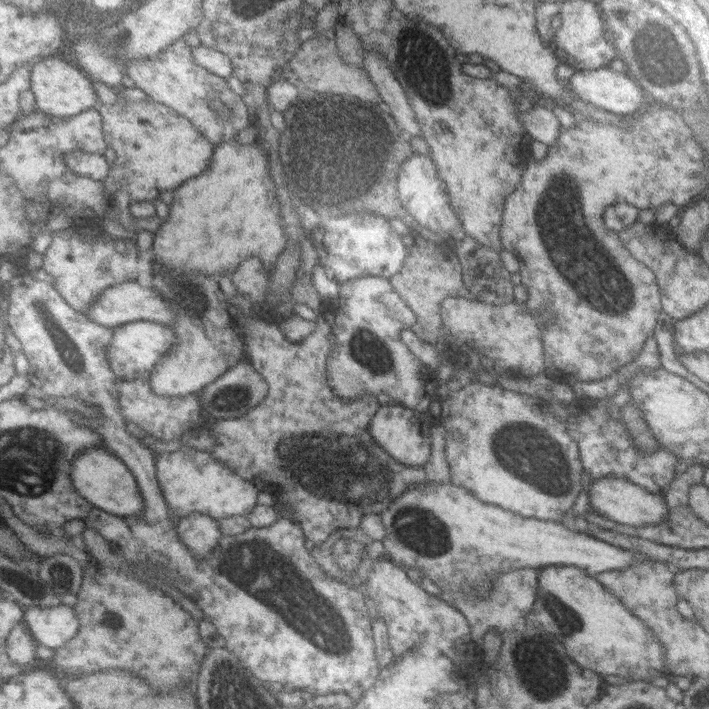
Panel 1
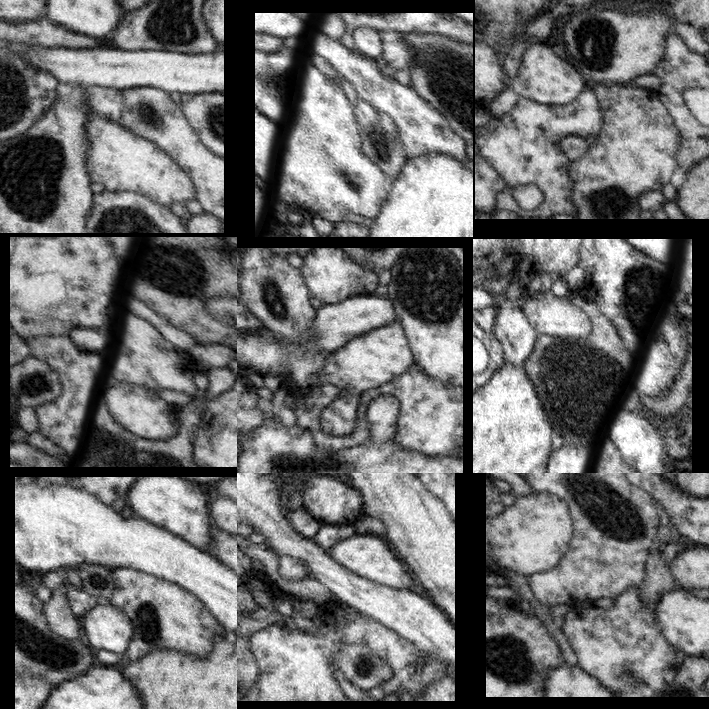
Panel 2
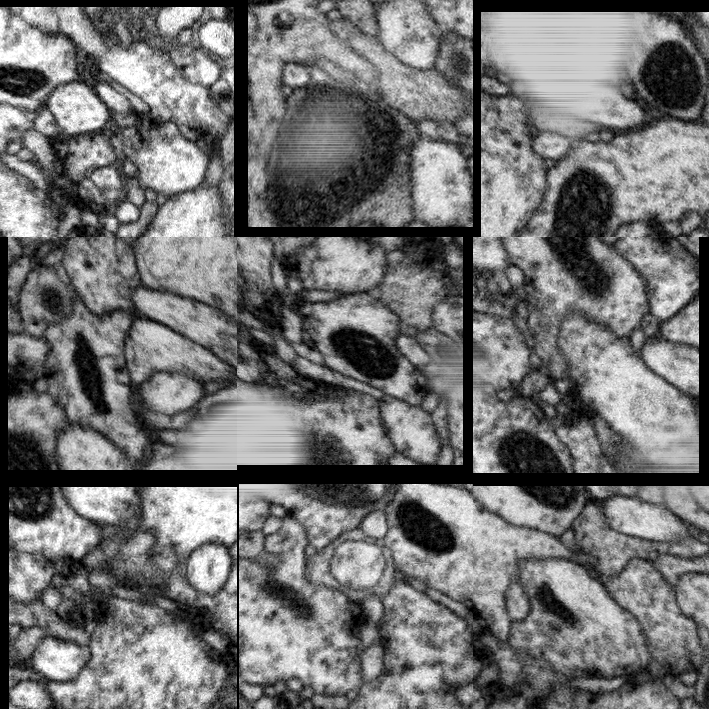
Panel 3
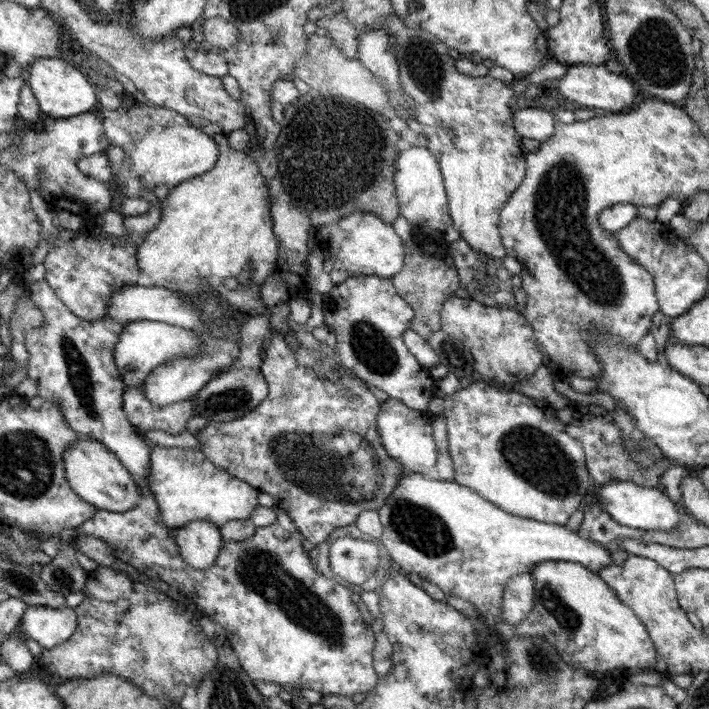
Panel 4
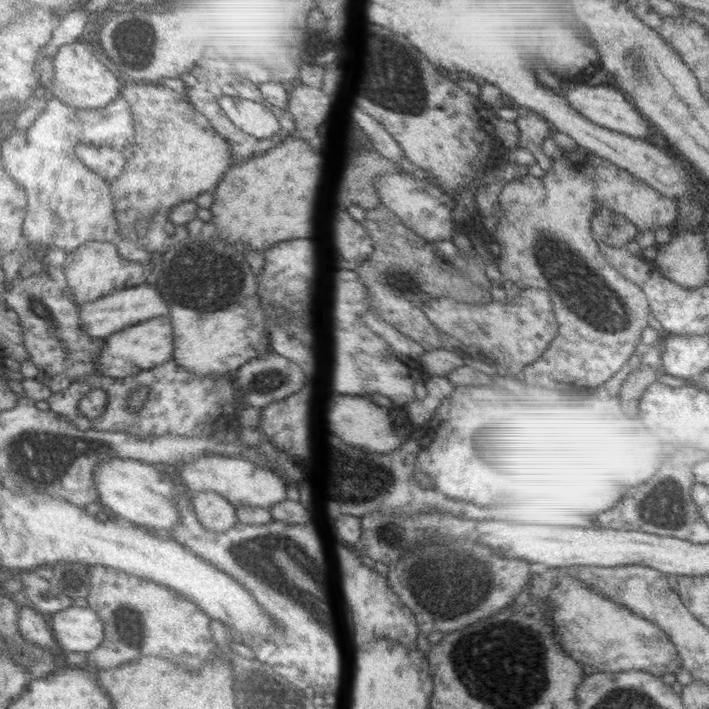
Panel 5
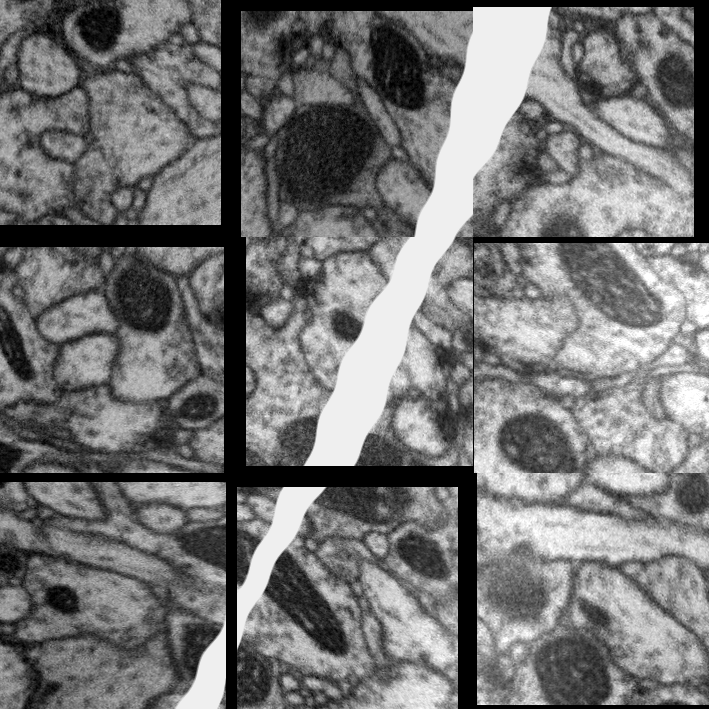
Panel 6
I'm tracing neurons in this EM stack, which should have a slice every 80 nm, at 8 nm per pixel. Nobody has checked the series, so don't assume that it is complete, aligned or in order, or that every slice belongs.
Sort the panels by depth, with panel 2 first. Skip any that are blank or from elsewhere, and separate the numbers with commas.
2, 5, 6, 1, 4, 3

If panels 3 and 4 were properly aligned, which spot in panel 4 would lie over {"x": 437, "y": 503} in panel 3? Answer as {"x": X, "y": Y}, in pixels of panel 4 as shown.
{"x": 429, "y": 498}

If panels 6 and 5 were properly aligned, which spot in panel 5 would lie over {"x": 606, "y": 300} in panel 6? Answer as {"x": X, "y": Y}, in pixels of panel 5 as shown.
{"x": 574, "y": 297}

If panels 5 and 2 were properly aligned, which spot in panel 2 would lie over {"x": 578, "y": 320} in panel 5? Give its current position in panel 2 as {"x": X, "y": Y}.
{"x": 591, "y": 527}

